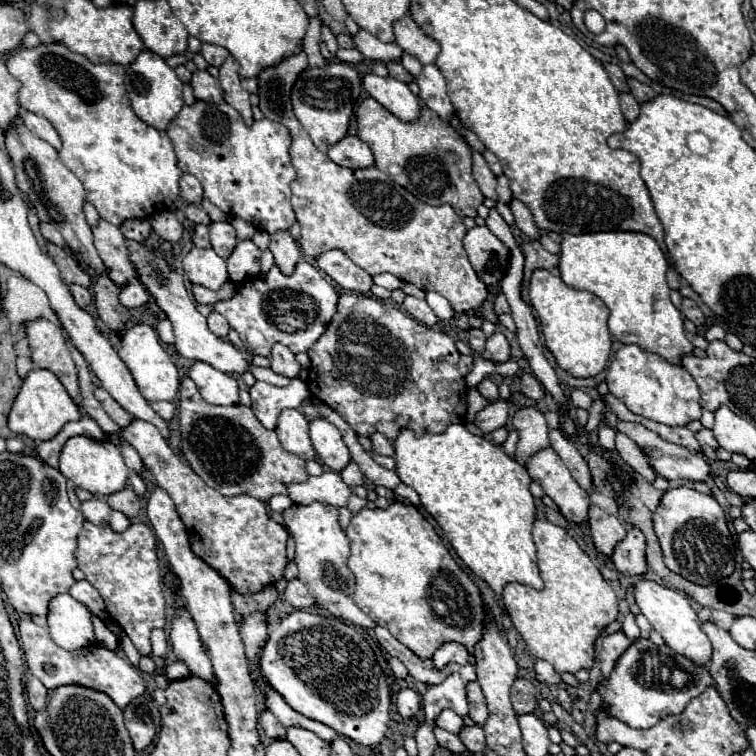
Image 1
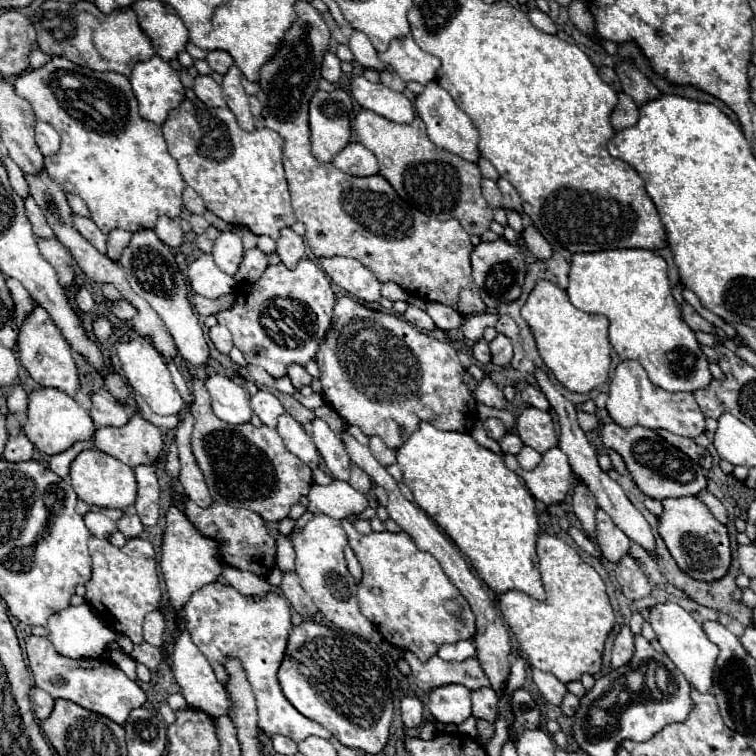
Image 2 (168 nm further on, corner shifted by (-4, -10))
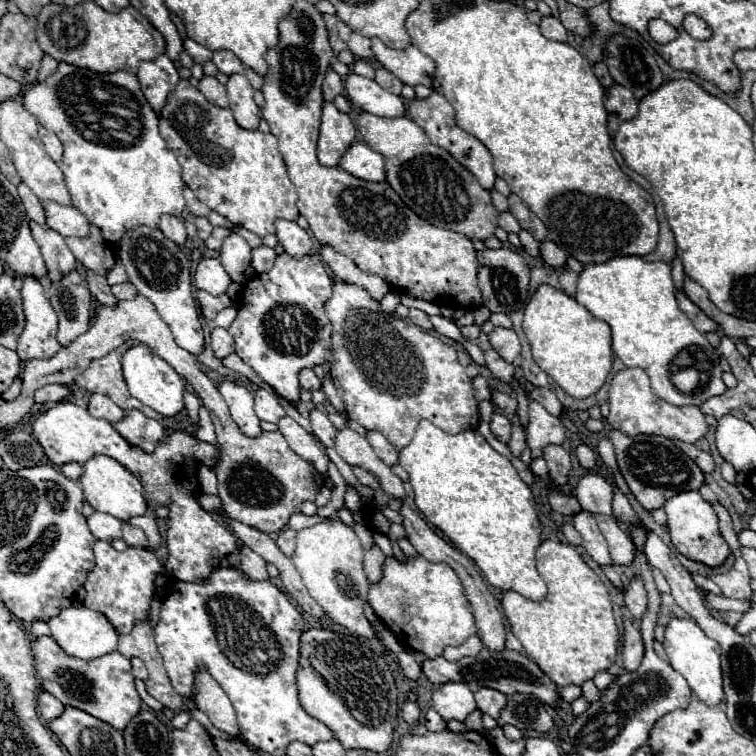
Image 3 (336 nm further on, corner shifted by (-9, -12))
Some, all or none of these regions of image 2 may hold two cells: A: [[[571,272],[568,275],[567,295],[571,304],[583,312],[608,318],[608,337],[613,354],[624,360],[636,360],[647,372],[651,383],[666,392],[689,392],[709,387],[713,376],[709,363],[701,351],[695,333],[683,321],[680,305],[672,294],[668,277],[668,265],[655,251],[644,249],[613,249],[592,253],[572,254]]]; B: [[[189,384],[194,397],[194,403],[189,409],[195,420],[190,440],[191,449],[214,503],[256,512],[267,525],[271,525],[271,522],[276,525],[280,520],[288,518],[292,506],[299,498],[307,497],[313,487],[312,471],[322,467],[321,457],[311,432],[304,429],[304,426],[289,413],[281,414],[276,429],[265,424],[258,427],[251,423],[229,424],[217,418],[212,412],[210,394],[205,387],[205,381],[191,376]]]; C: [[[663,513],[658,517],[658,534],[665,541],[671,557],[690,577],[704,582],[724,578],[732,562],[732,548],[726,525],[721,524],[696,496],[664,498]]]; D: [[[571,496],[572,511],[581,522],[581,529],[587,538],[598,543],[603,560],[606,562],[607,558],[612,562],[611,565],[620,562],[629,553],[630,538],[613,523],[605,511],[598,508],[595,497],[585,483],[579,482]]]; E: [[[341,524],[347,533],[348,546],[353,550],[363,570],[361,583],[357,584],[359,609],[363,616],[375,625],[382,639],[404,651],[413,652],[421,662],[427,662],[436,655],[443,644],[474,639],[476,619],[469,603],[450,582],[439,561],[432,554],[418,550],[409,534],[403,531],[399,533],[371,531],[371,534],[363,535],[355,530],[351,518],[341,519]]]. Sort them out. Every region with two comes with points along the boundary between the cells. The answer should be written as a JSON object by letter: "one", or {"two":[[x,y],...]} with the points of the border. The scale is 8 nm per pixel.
{"A":"one","B":{"two":[[276,429],[284,445],[312,470]]},"C":"one","D":{"two":[[598,508],[595,511],[595,539],[597,541]]},"E":"one"}

